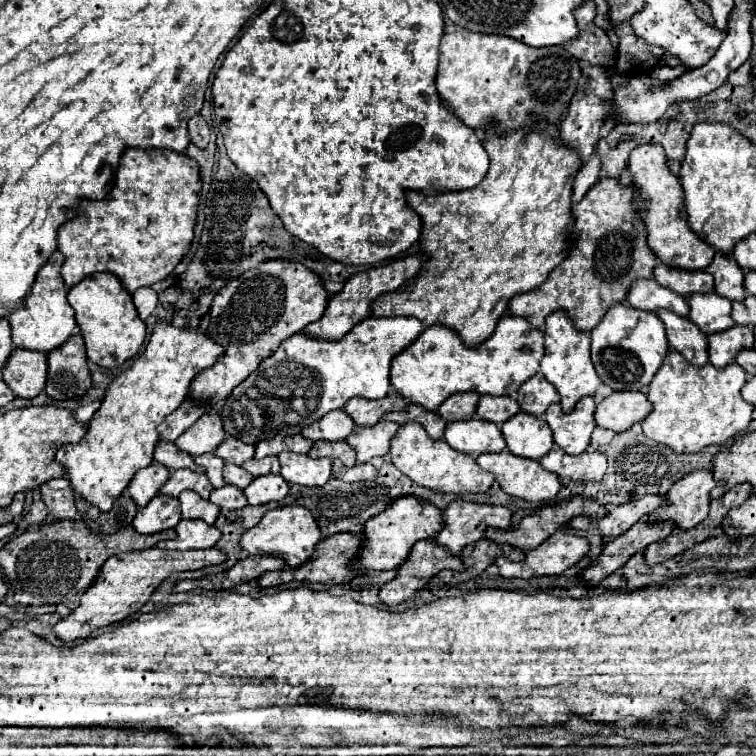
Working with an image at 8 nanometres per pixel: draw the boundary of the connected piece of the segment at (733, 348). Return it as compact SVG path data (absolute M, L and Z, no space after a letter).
M734 325L732 331L720 331L708 335L708 357L710 363L718 369L730 365L742 349L750 349L754 335L750 327Z

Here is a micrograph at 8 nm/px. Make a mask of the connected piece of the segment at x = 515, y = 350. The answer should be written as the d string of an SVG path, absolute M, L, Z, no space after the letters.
M510 315L500 317L492 337L476 347L464 345L464 341L450 327L432 325L410 347L394 357L390 381L404 399L434 411L450 395L464 391L476 391L480 395L506 395L508 389L508 395L516 397L518 387L538 373L542 357L544 335L526 319Z

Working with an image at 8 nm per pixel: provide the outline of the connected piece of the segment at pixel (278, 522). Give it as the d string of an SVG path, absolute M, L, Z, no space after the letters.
M284 505L278 509L268 511L262 521L252 527L248 533L242 535L242 549L246 549L250 555L276 555L288 563L288 567L300 567L306 563L312 553L316 551L316 545L322 541L320 527L312 513L306 507L300 505Z

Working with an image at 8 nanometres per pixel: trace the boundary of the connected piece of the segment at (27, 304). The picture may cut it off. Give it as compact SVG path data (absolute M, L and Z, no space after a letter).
M54 251L50 255L48 263L38 271L32 291L24 301L24 307L10 313L8 321L12 327L12 339L14 339L16 347L48 353L48 351L60 347L76 331L74 311L66 303L66 289L64 289L64 281L60 275L62 263L64 263L64 255L60 251Z

